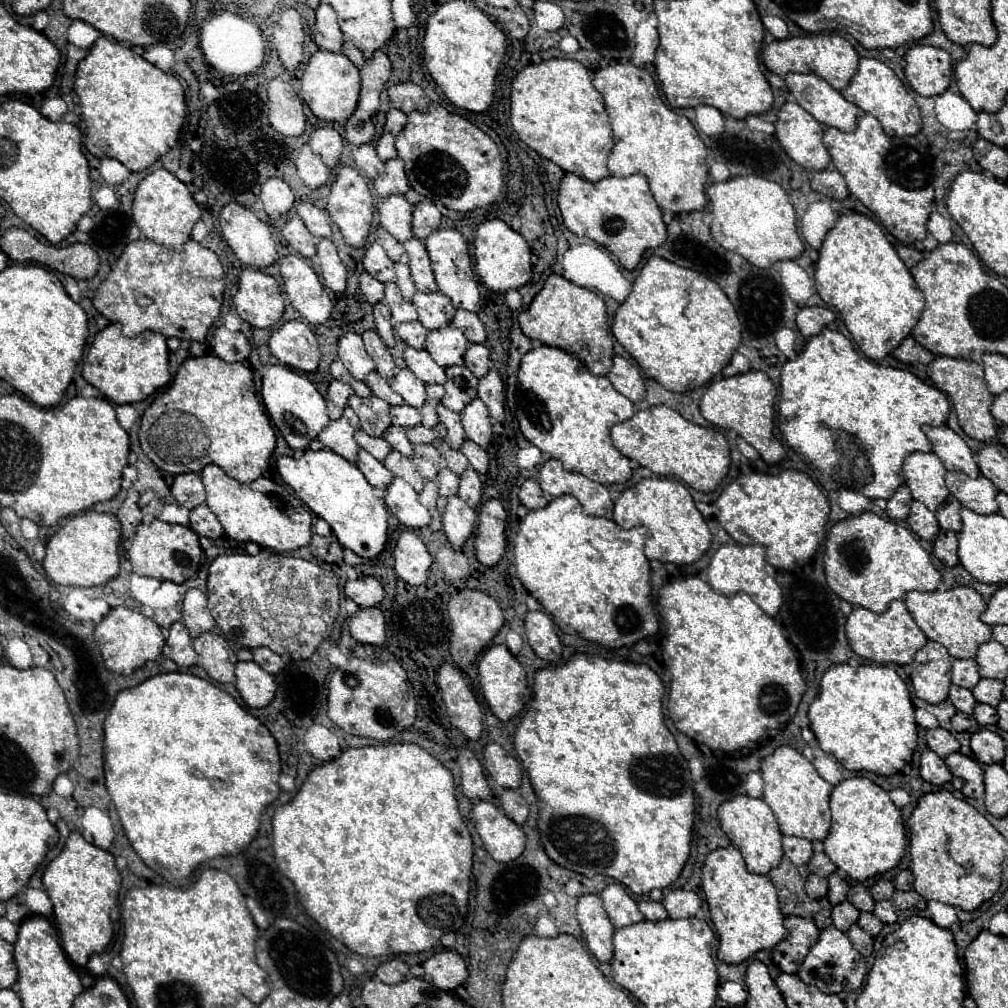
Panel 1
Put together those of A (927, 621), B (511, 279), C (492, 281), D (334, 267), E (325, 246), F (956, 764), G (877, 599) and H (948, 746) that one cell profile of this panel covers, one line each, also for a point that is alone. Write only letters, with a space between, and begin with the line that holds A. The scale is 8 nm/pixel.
A
B C
D E
F
G
H

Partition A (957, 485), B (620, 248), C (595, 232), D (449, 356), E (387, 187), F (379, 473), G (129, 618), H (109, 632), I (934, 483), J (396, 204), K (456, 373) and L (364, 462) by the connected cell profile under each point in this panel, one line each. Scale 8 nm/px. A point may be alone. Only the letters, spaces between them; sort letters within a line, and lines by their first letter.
A
B C
D
E
F L
G H
I
J
K

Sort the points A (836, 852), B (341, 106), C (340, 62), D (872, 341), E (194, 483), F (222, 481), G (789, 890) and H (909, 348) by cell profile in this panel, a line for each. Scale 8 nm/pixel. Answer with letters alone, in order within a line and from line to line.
A
B C
D
E
F
G
H

